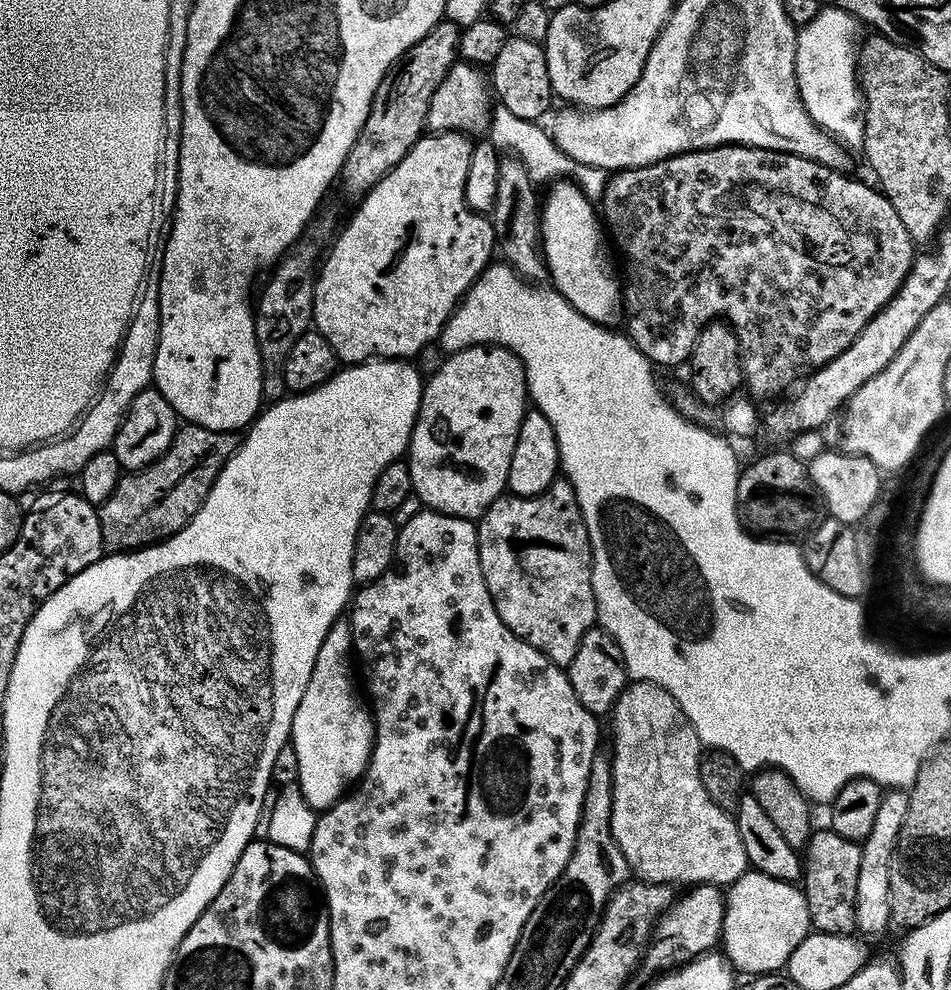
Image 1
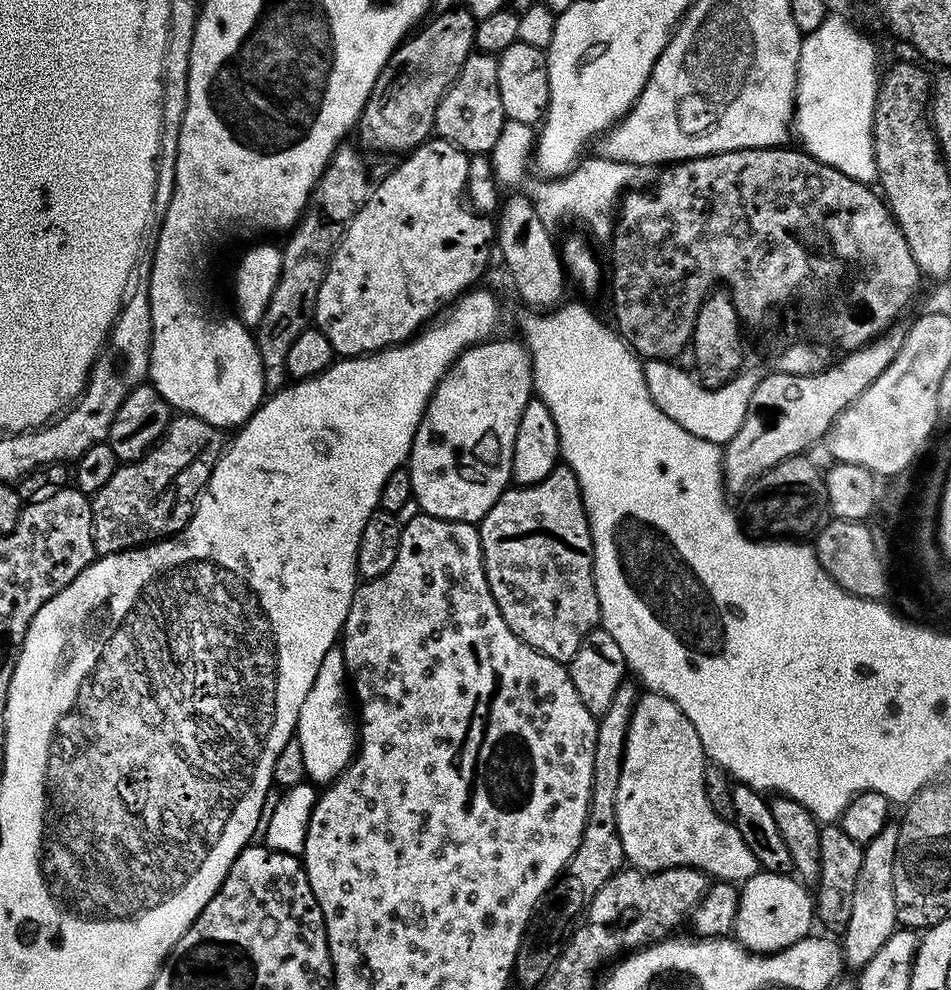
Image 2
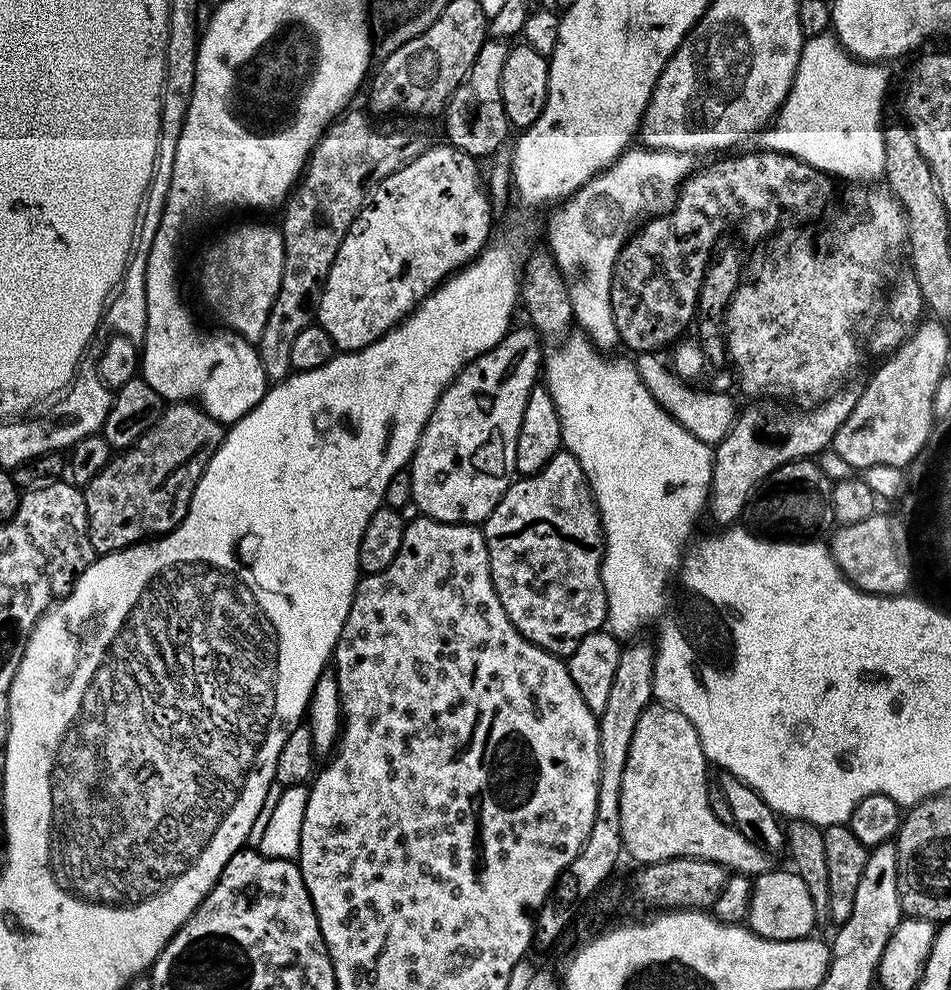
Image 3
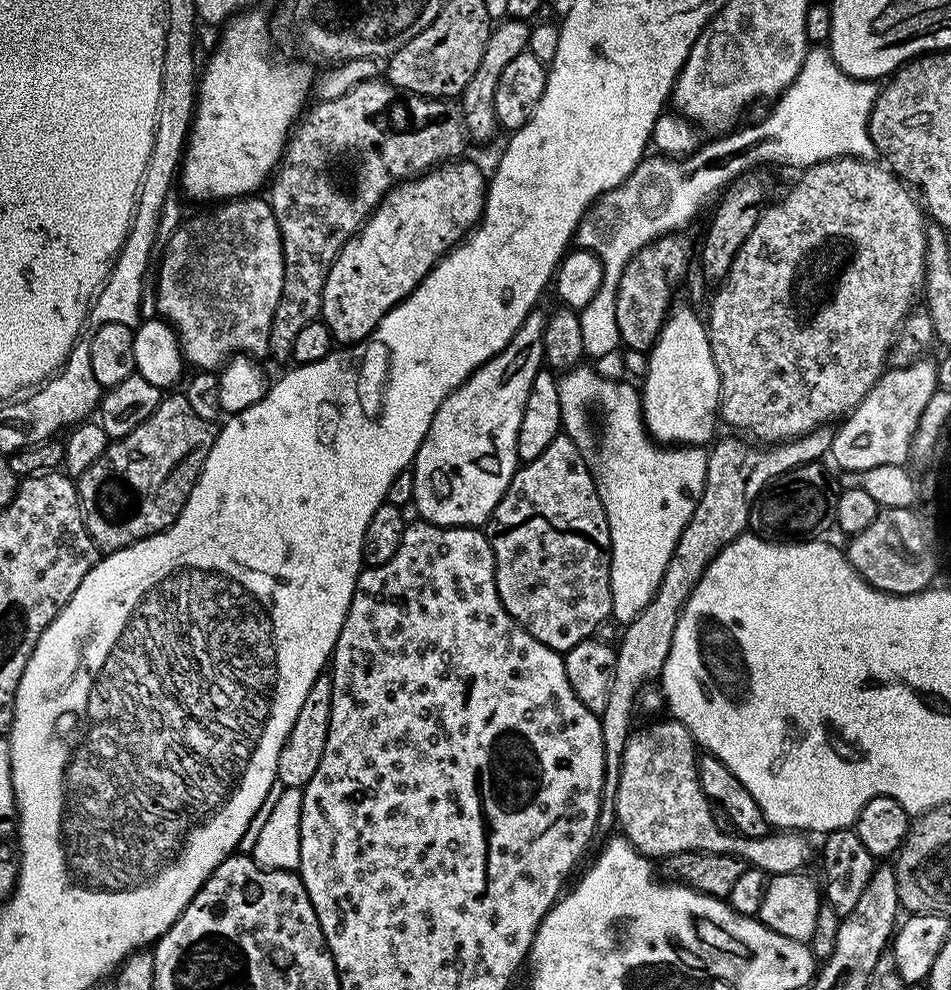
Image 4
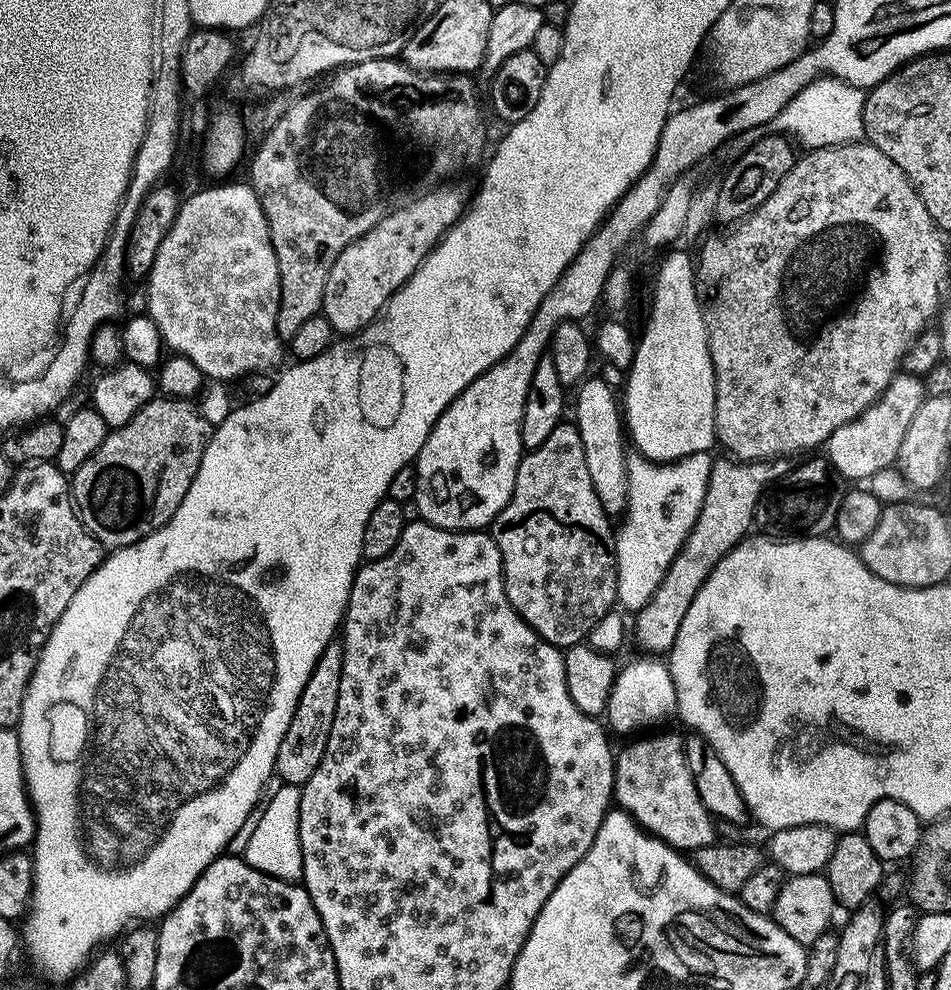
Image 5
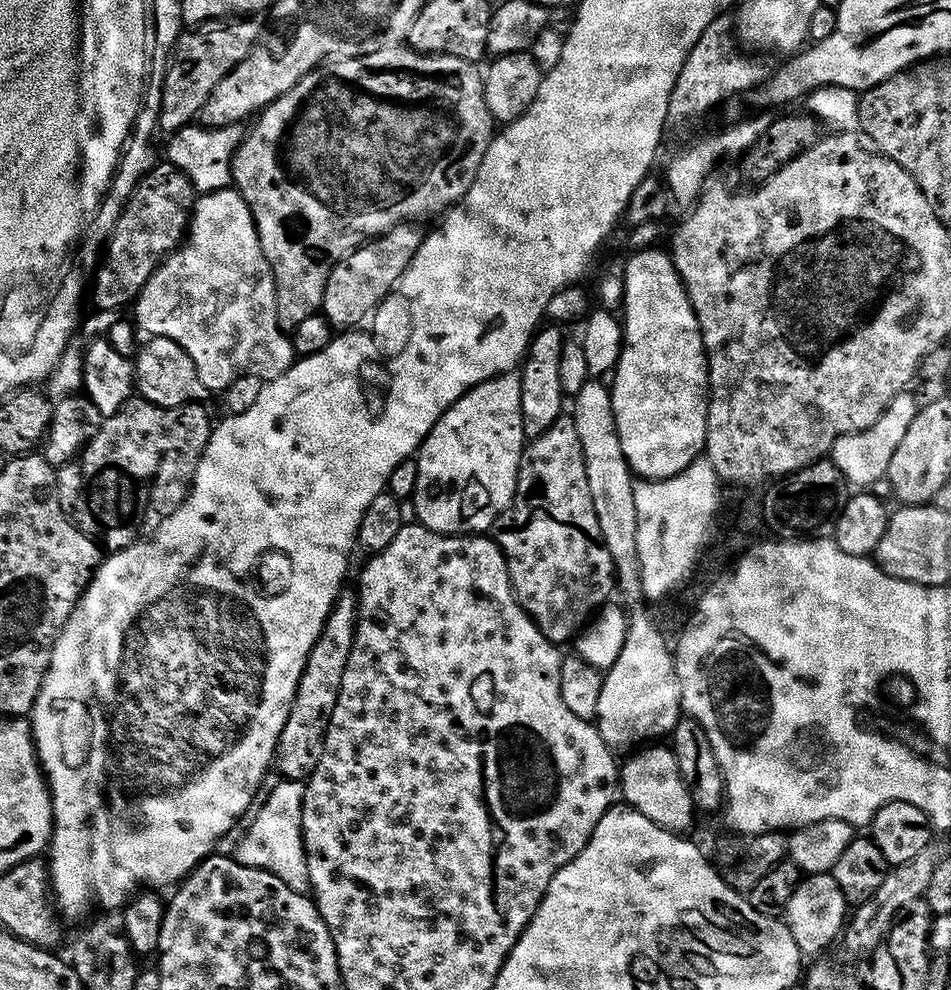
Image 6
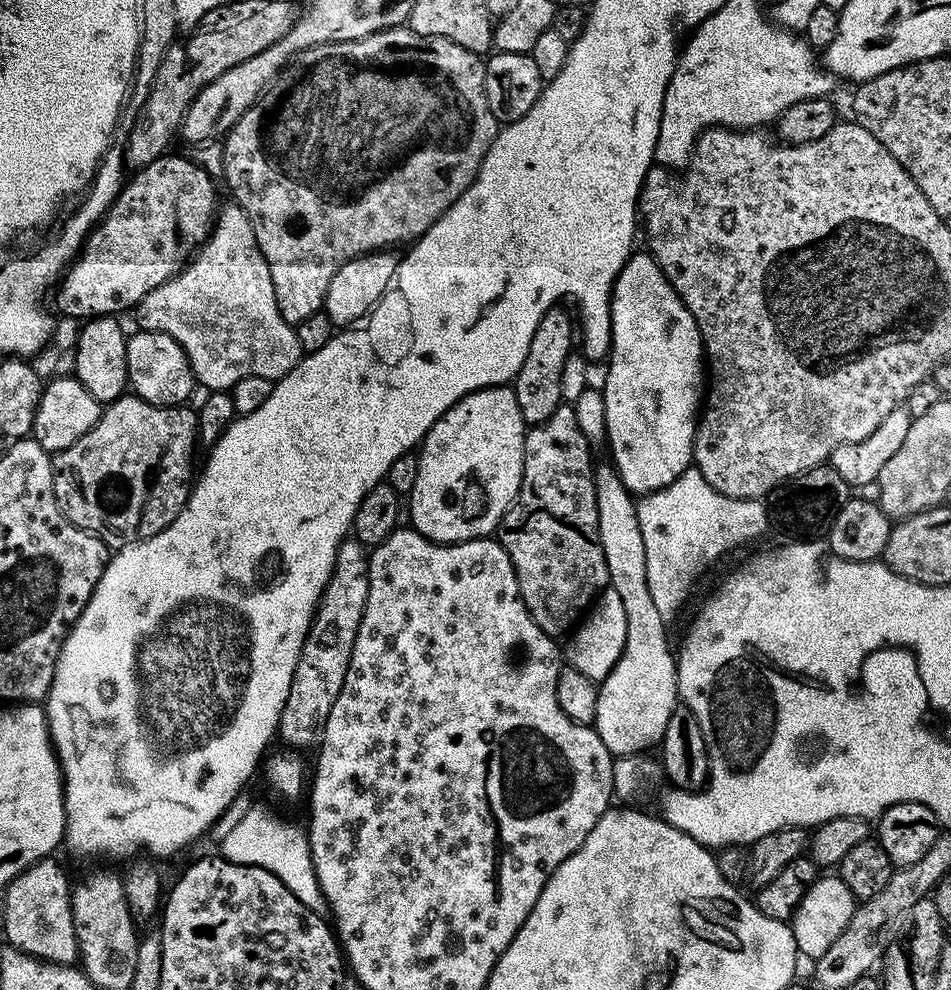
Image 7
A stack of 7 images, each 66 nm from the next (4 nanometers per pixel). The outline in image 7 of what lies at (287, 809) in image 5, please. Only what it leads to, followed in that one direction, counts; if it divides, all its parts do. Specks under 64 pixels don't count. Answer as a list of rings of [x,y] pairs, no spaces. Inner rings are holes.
[[[252,808],[224,836],[222,855],[235,864],[253,864],[256,868],[270,870],[312,912],[323,913],[324,895],[314,874],[314,862],[308,849],[308,838],[303,827],[291,824],[264,808]]]

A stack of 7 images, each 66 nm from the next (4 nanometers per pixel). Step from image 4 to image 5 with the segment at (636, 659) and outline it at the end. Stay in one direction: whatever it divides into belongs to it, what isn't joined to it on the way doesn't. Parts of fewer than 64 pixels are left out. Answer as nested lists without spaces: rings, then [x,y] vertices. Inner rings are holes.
[[[784,458],[755,462],[723,459],[713,463],[702,510],[690,534],[684,539],[684,545],[676,551],[675,558],[670,562],[662,582],[658,582],[654,594],[634,614],[636,625],[633,628],[631,625],[630,632],[631,635],[632,632],[636,635],[636,644],[641,648],[641,653],[656,658],[671,653],[682,626],[682,618],[686,618],[686,610],[690,610],[690,602],[694,602],[698,590],[714,566],[718,566],[720,559],[749,535],[748,527],[753,527],[756,503],[760,501],[765,488],[776,480],[781,480],[790,467],[789,461]]]

